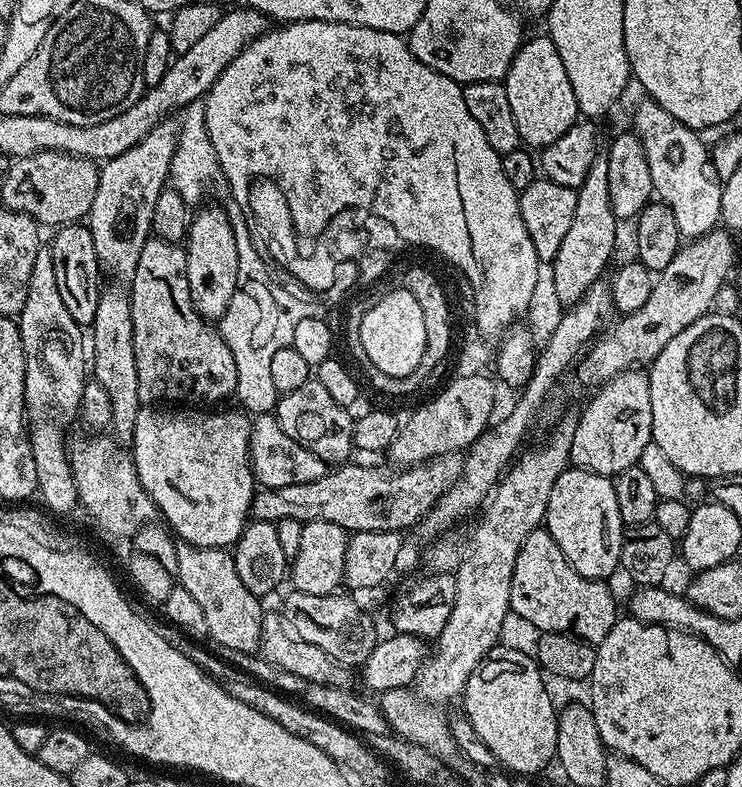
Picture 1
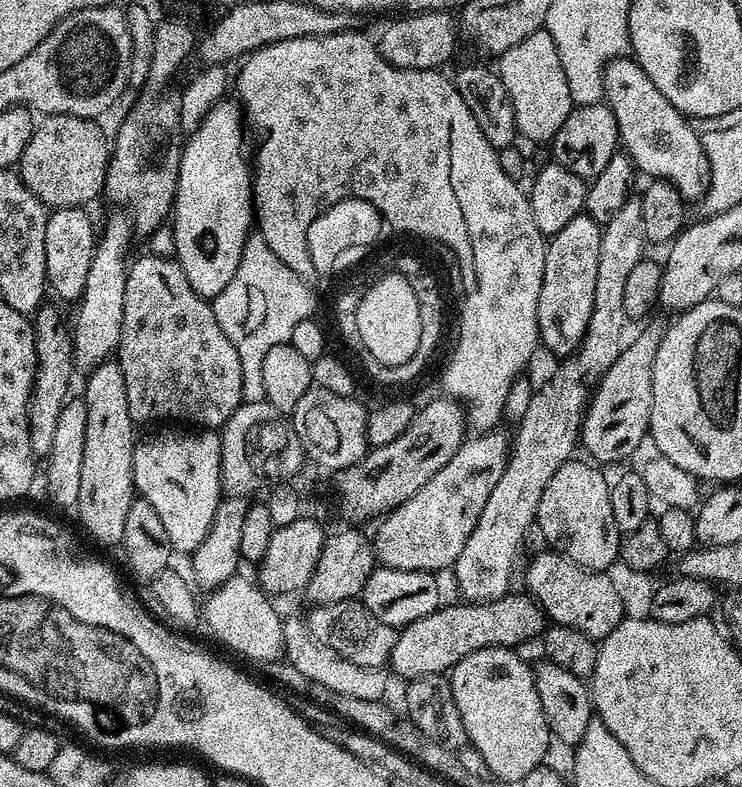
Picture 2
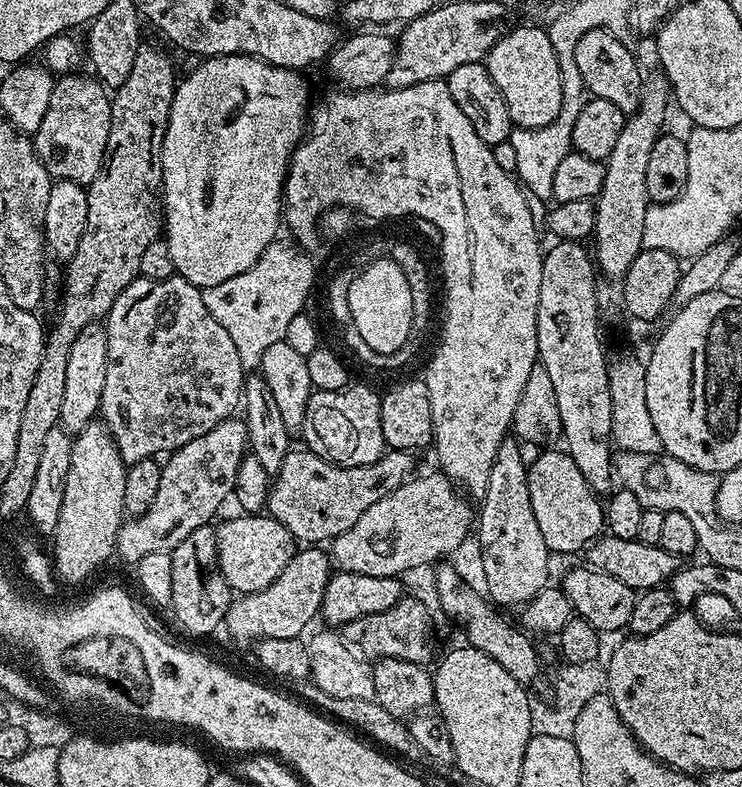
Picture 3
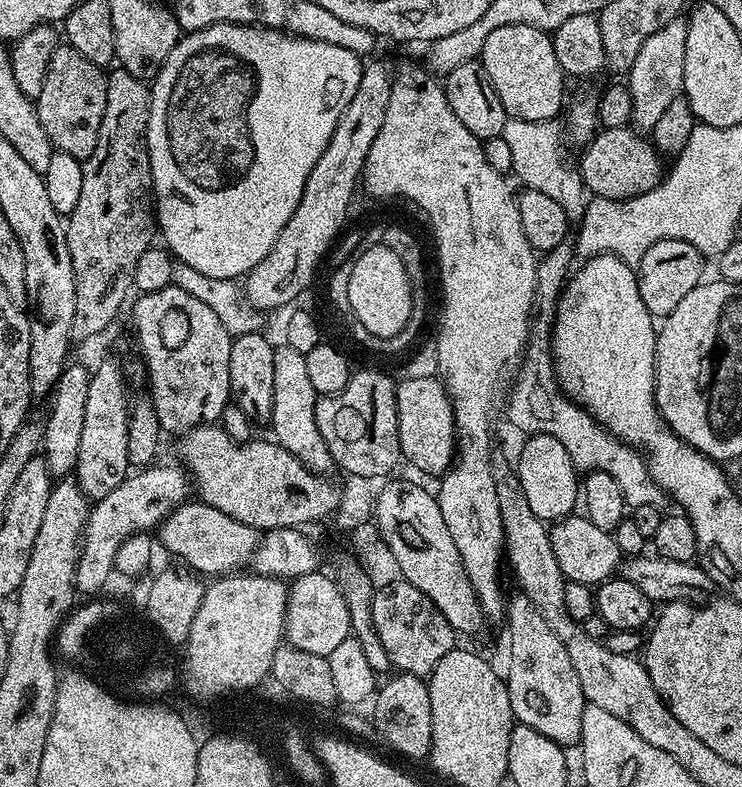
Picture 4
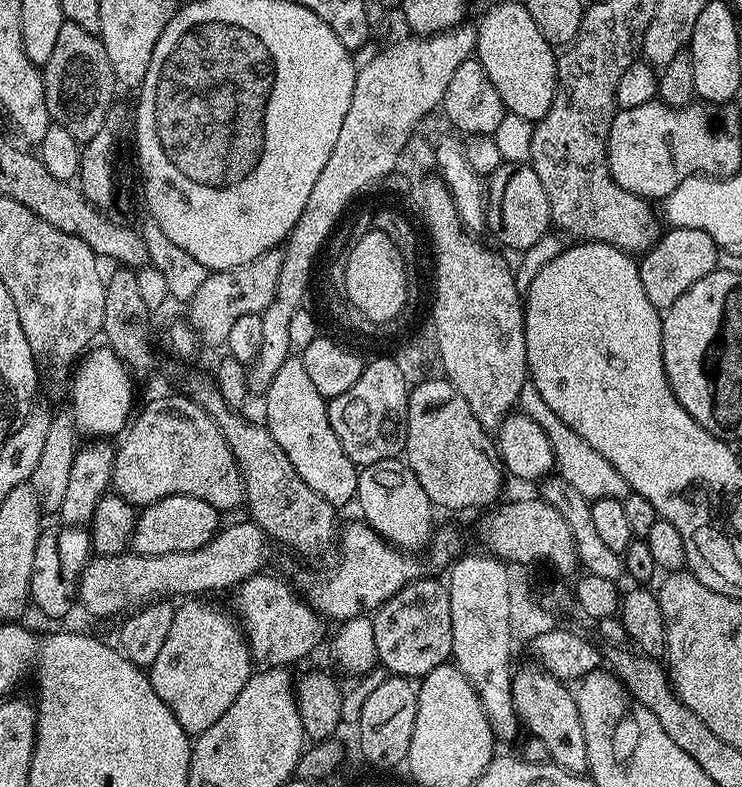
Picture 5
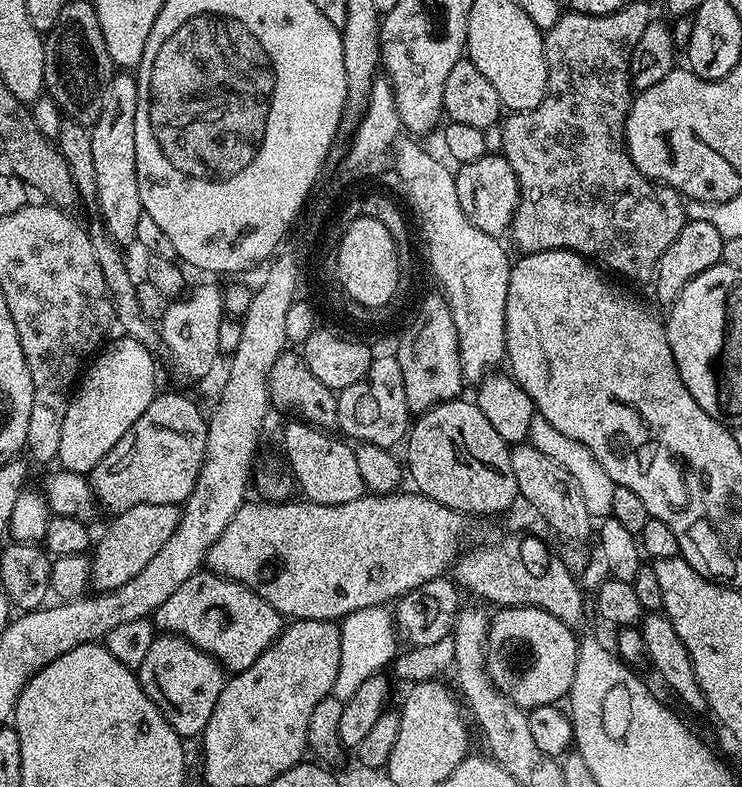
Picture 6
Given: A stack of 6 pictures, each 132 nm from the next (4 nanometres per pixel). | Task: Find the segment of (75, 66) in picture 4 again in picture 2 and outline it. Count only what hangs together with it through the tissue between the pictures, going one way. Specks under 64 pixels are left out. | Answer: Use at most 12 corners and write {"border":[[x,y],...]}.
{"border":[[48,114],[18,171],[49,209],[104,190],[110,140],[95,119]]}

